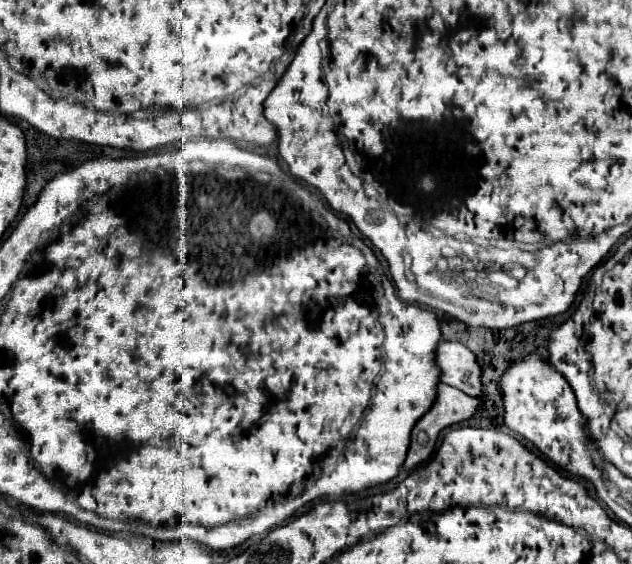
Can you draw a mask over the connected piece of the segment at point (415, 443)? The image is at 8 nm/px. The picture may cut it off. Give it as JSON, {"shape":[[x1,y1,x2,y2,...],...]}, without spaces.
{"shape":[[440,383,432,407,428,409,426,415,422,415,422,417,416,421,416,425,414,425,414,429,412,429,412,443,410,443,406,461,404,461,404,469,412,471,416,465,428,461,428,459,430,459,430,453,434,451,434,445,436,445,436,439,438,439,440,431,446,429,448,425,454,425,454,423,460,423,460,421,472,417,478,407,480,407,480,399,470,397,470,395,464,395,460,389,450,387,450,385,446,385,446,383]]}

